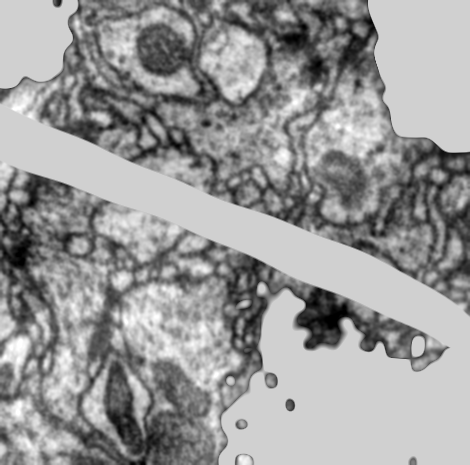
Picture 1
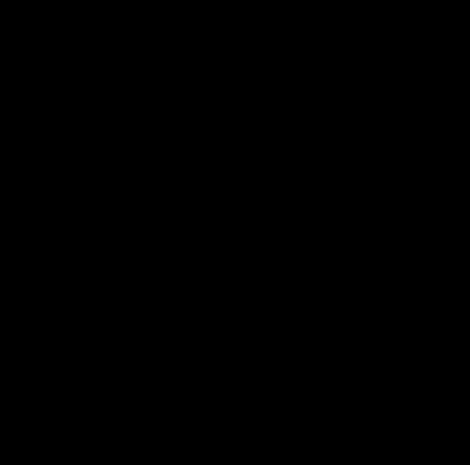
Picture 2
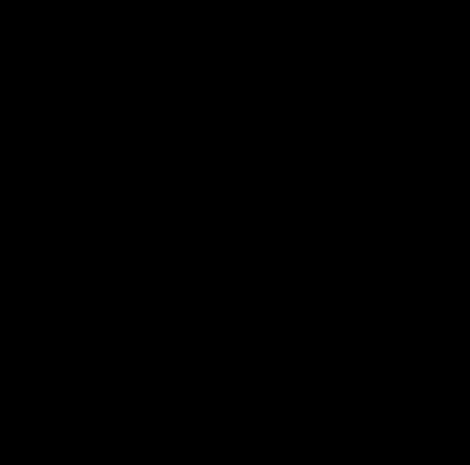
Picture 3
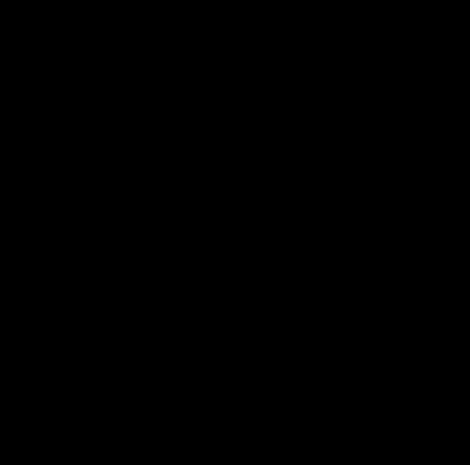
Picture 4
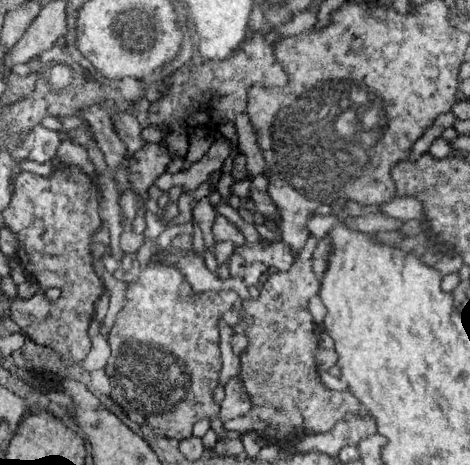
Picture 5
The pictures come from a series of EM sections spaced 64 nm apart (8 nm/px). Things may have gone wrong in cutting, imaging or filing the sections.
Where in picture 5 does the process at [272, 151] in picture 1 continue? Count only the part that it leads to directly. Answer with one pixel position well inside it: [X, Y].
[217, 93]

